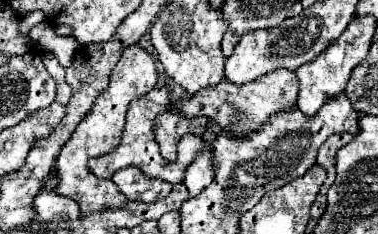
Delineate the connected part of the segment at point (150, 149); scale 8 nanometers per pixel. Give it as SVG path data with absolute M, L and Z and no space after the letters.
M162 85L162 87L156 87L152 89L146 97L138 99L138 101L132 101L130 107L128 107L128 117L126 117L126 127L124 127L124 133L122 133L122 141L120 141L120 147L114 149L114 153L108 153L104 157L98 157L94 161L90 161L90 171L100 177L100 179L112 179L112 175L120 169L126 169L126 167L136 167L140 169L146 177L156 177L156 179L166 179L168 183L176 185L184 179L184 169L186 169L186 163L168 163L160 151L158 151L158 143L154 139L154 127L156 127L156 117L168 109L168 103L172 101L172 95L170 95L170 89L168 85Z

